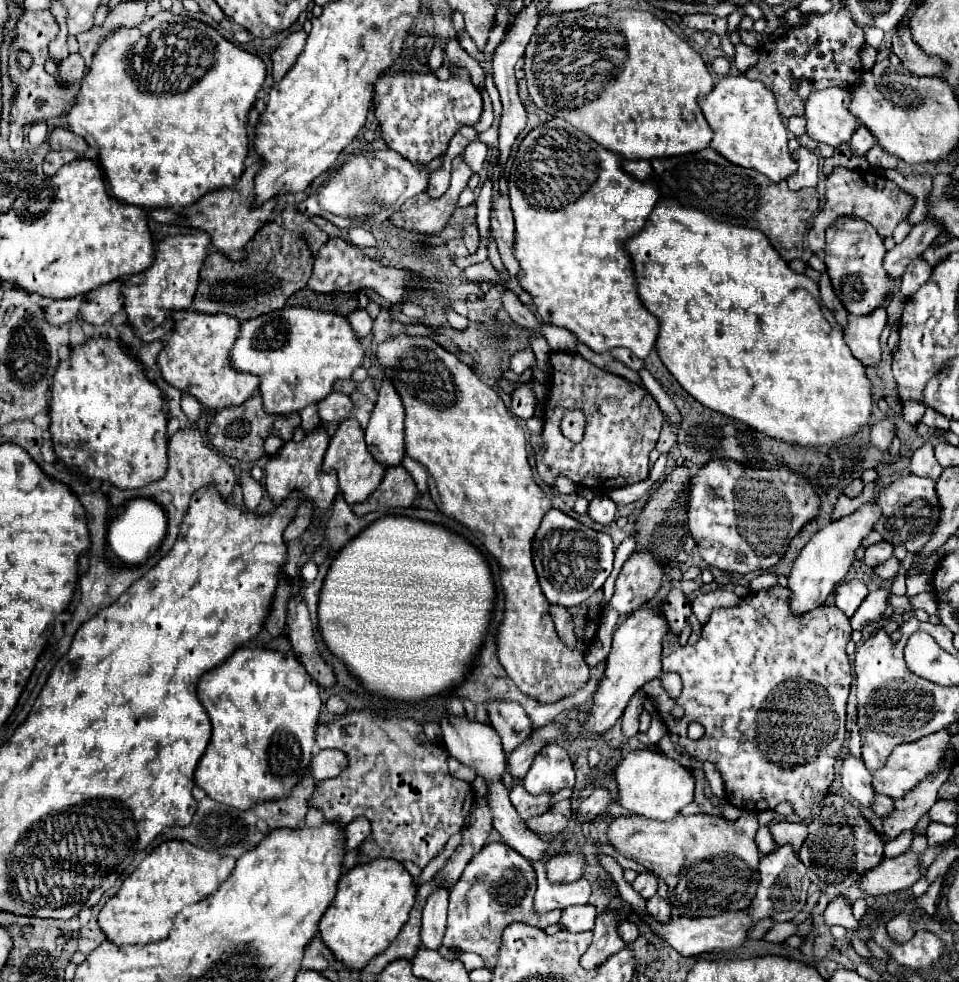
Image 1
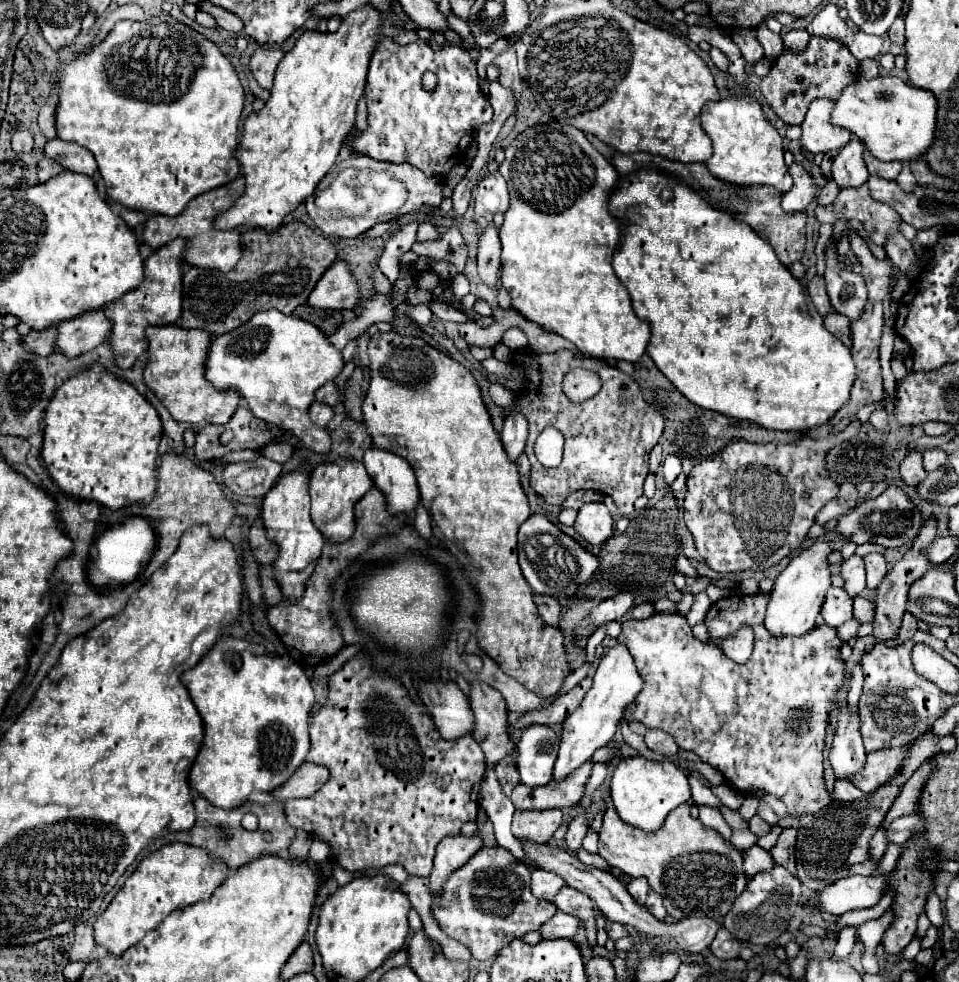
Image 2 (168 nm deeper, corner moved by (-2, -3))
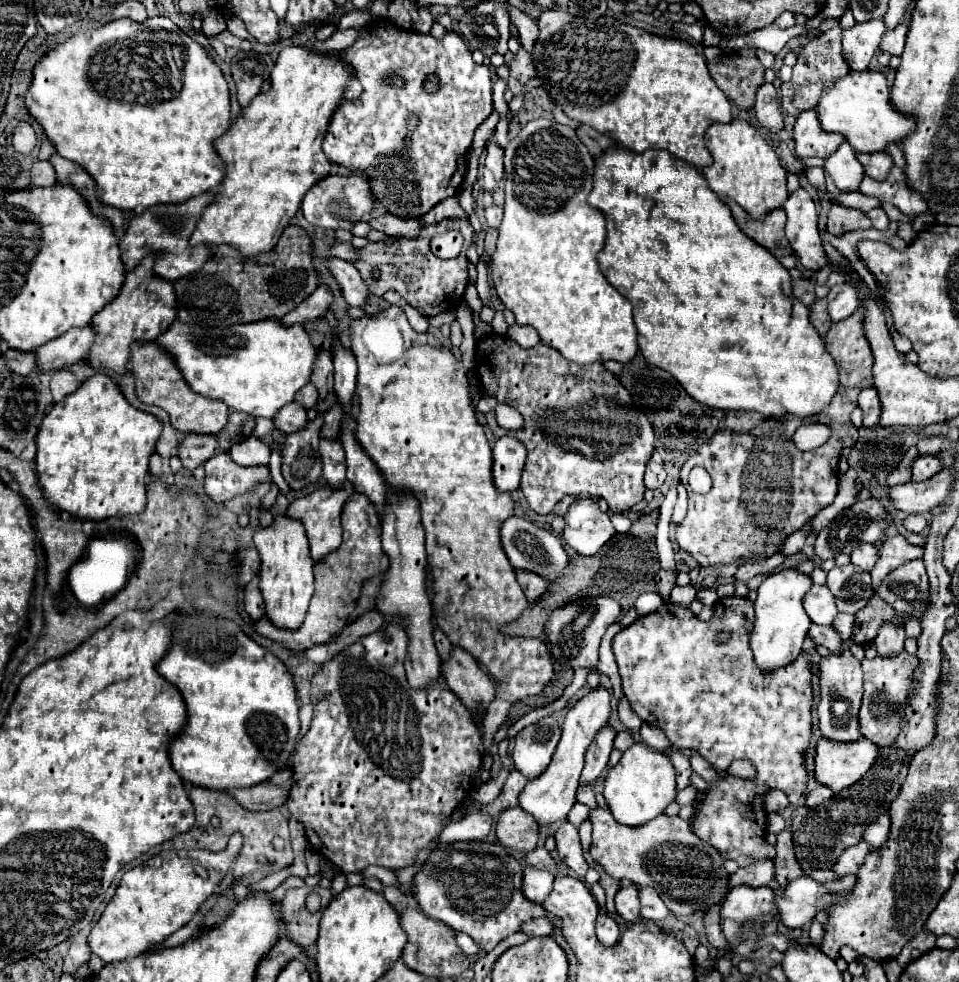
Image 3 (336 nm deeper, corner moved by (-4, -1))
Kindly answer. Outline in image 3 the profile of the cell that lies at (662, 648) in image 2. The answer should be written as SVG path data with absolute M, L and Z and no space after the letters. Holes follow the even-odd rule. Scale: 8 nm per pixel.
M725 598L715 602L715 614L709 622L701 622L689 608L677 604L661 604L659 610L639 616L631 626L621 630L613 640L613 652L619 664L619 674L623 680L623 692L631 702L631 708L639 718L657 726L665 732L673 748L691 748L699 752L719 774L727 772L729 764L737 758L749 758L757 768L755 780L743 780L737 776L723 776L721 780L709 784L705 790L691 830L711 844L723 858L735 860L741 868L759 860L771 860L775 850L765 842L765 808L763 798L769 790L781 790L791 802L803 804L807 770L803 764L803 752L811 738L811 672L807 656L801 654L785 670L775 670L771 674L759 674L755 662L751 662L751 650L747 650L747 634L753 626L753 602L747 598ZM719 630L729 630L731 638L725 644L717 644L715 636Z

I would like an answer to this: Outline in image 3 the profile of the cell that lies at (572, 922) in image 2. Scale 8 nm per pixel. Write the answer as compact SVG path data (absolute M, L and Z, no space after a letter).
M535 918L521 924L521 932L527 936L549 936L553 932L553 926L547 918Z

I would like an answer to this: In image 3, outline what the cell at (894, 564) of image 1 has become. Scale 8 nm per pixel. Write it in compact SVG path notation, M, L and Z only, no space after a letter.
M859 544L855 546L855 550L851 552L851 564L859 566L865 572L871 572L871 568L877 562L877 548L873 544Z

